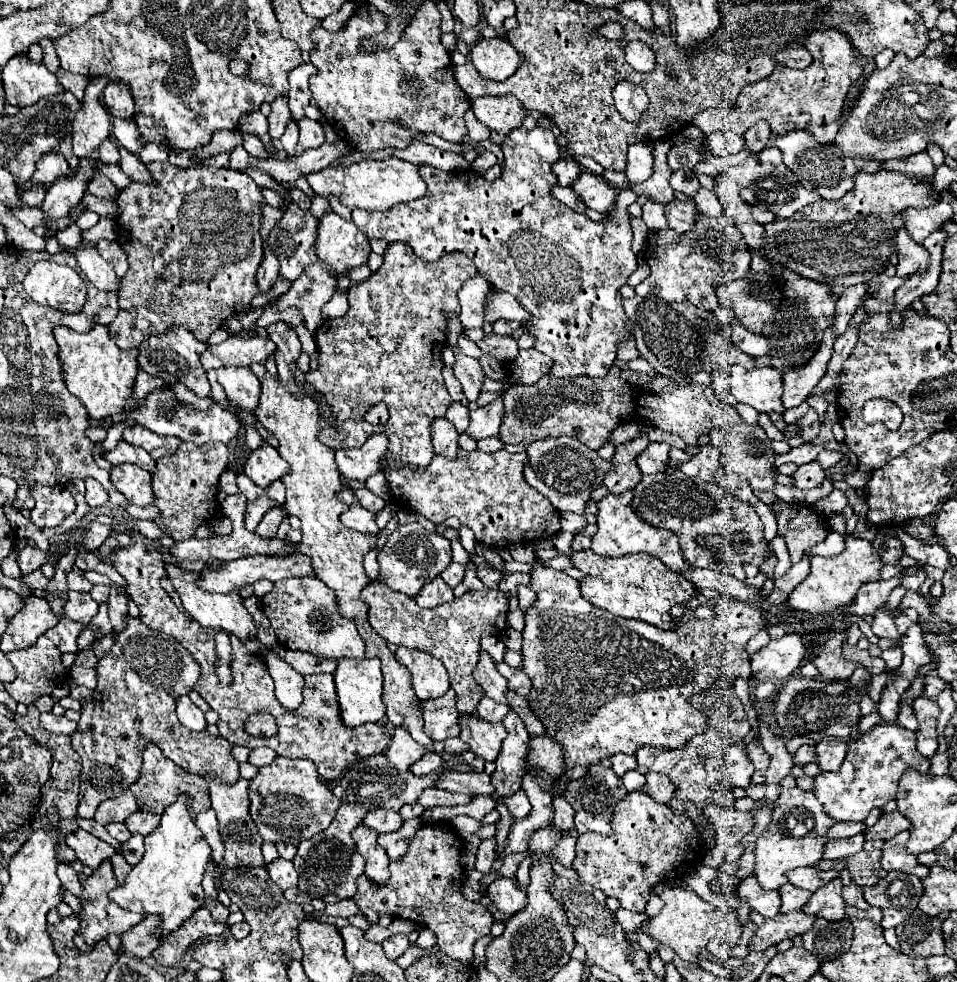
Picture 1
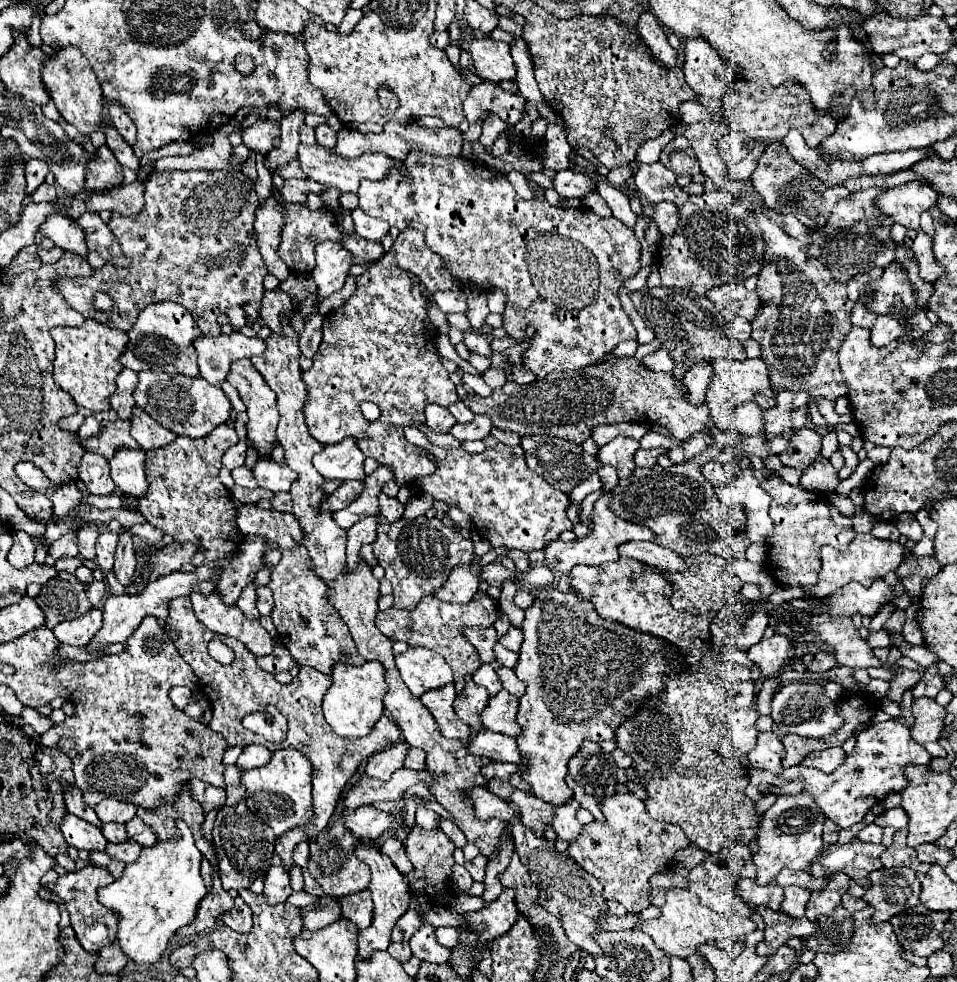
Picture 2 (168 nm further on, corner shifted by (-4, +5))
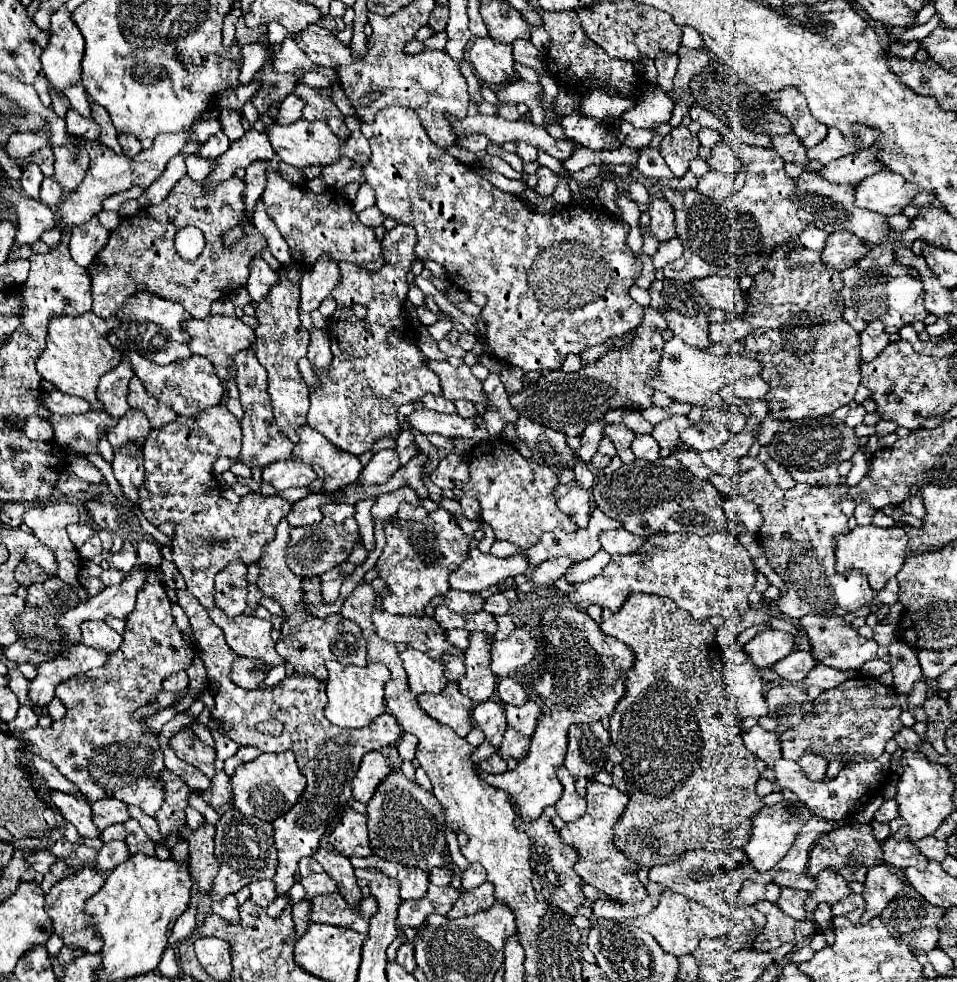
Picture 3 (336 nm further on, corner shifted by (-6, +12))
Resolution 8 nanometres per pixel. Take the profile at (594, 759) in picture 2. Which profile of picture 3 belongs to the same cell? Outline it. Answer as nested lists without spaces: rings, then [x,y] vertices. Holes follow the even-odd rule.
[[[602,722],[592,724],[572,724],[568,732],[568,752],[566,768],[574,778],[592,778],[594,772],[604,768],[606,746],[610,744],[610,734],[604,730]]]

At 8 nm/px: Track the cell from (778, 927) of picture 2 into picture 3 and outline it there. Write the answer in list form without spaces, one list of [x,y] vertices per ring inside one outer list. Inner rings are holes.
[[[756,902],[754,904],[764,916],[766,916],[766,926],[764,930],[756,936],[752,948],[758,952],[768,952],[774,950],[778,946],[782,946],[784,942],[802,942],[804,938],[816,934],[816,926],[812,922],[796,922],[790,916],[786,916],[784,912],[780,912],[780,908],[776,908],[776,904],[772,902]]]

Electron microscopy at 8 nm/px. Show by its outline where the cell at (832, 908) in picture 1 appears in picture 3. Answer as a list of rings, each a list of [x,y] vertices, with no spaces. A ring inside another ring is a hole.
[[[822,870],[814,880],[816,880],[816,890],[812,890],[806,898],[808,914],[812,914],[820,902],[826,902],[832,906],[850,894],[848,882],[832,870]]]

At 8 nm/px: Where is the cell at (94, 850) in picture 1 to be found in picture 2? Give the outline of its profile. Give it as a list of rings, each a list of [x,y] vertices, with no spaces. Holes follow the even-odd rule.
[[[66,815],[62,825],[60,825],[62,833],[64,833],[64,839],[68,845],[76,847],[78,851],[80,849],[86,849],[86,851],[102,851],[106,849],[108,845],[108,839],[102,835],[100,827],[94,827],[86,821],[82,821],[80,817],[76,815]]]

